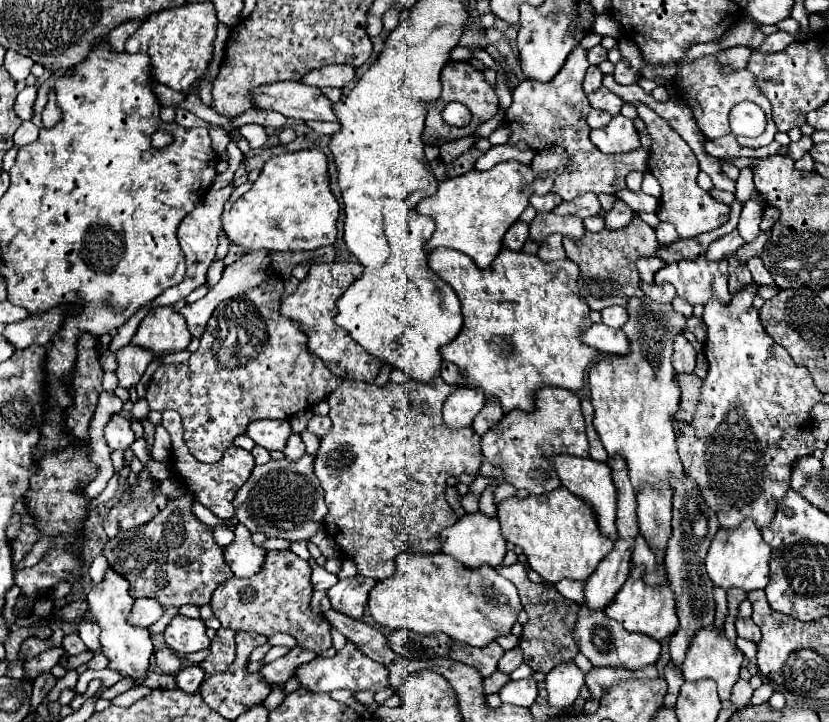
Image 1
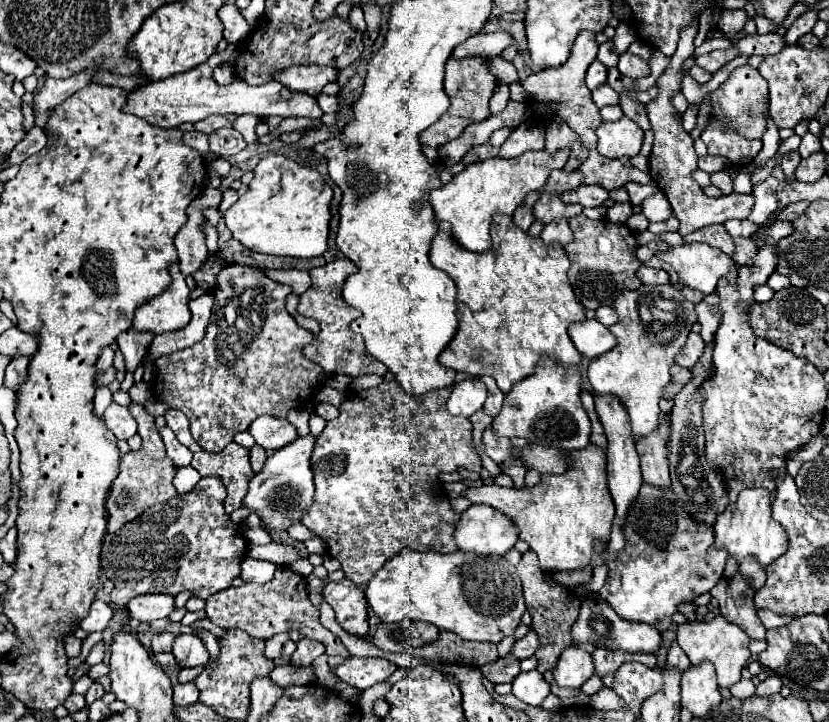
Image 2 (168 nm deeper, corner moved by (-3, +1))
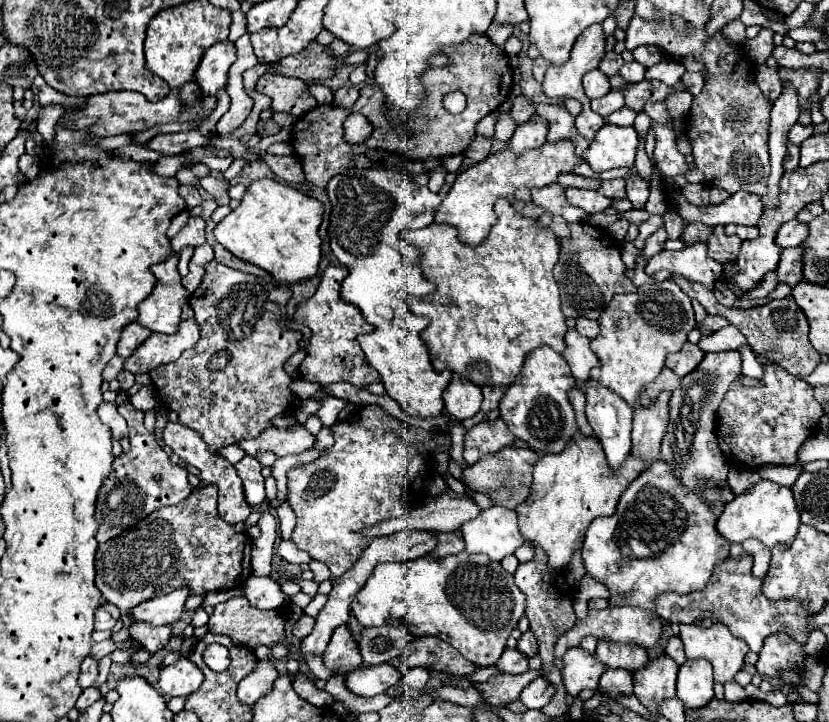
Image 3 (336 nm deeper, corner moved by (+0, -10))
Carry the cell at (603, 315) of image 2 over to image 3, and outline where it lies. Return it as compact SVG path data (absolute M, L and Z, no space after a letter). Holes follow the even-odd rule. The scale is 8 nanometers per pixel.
M580 317L580 319L578 319L576 329L578 329L584 337L588 337L588 339L594 339L594 337L600 333L600 325L598 325L598 321L584 319L584 317Z

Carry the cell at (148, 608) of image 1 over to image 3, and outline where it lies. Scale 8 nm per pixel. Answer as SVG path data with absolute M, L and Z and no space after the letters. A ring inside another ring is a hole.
M176 589L176 591L172 591L172 595L162 595L160 599L140 603L138 607L134 607L130 611L130 615L136 621L144 621L144 623L148 623L152 627L170 625L170 623L180 619L186 599L188 599L188 591Z

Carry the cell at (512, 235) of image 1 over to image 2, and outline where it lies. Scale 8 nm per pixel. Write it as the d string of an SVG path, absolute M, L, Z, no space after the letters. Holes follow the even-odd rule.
M521 204L521 206L513 212L513 220L515 220L515 226L519 226L521 230L529 230L531 222L535 220L535 216L533 216L533 208Z

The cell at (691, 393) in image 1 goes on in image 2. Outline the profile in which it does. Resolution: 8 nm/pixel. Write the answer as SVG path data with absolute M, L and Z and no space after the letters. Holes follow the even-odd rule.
M679 364L671 366L671 384L667 384L667 390L663 390L663 398L665 400L673 400L673 396L677 392L681 392L681 388L691 380L691 370L681 368Z

